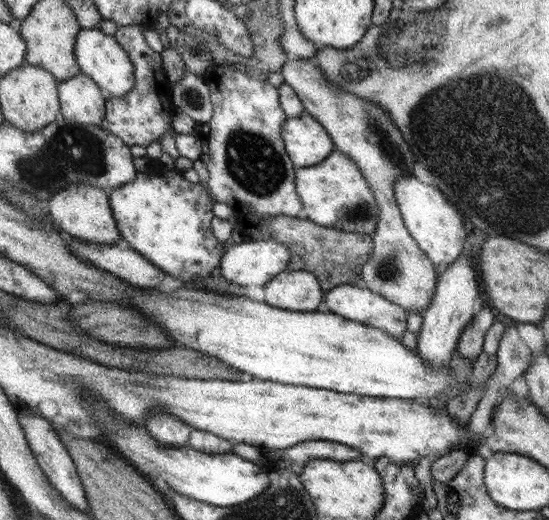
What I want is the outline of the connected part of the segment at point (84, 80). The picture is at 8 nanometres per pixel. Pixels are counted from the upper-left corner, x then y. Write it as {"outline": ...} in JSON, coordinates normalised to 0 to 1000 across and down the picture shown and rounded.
{"outline":[[[146,140],[107,162],[113,223],[140,238],[182,242],[195,219],[193,179],[166,146]]]}

